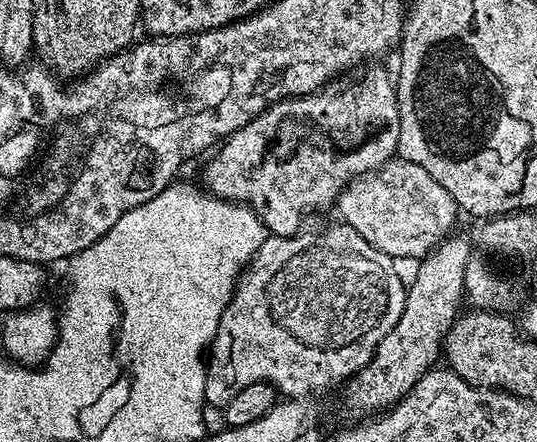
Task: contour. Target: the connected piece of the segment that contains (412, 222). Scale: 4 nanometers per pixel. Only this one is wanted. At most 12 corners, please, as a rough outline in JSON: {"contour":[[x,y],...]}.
{"contour":[[400,157],[353,180],[335,211],[394,261],[424,259],[459,208]]}

